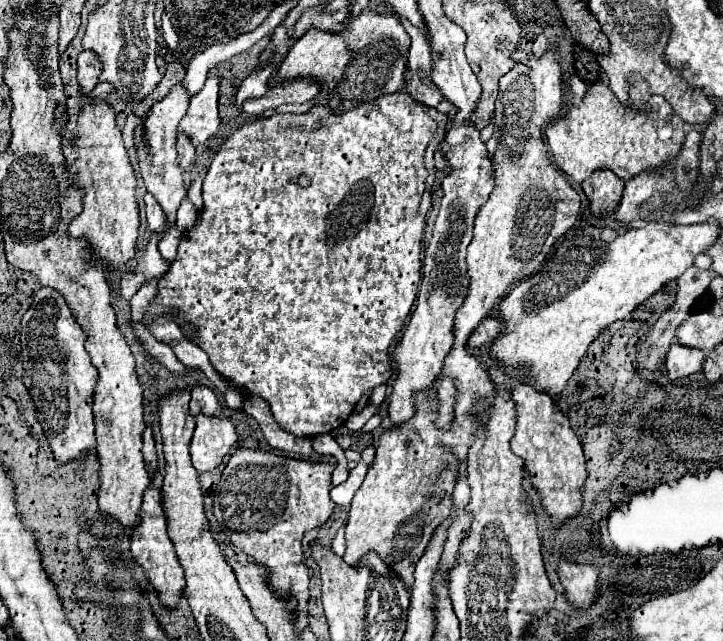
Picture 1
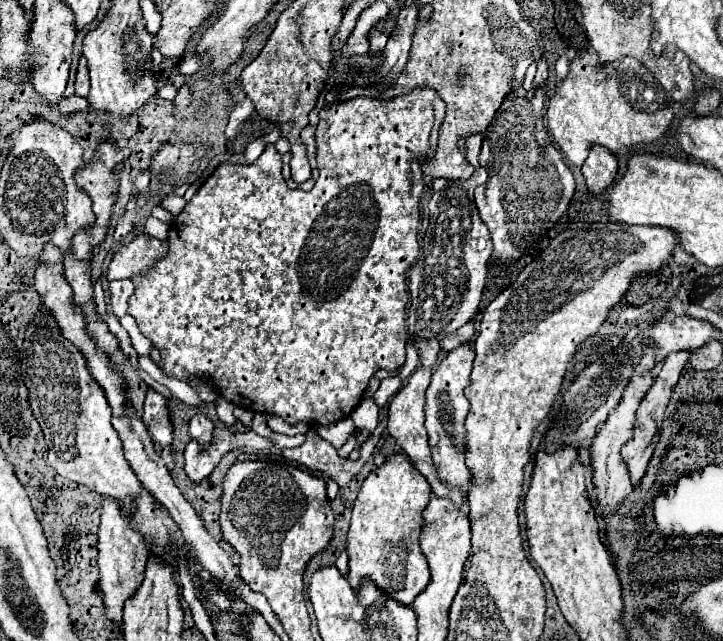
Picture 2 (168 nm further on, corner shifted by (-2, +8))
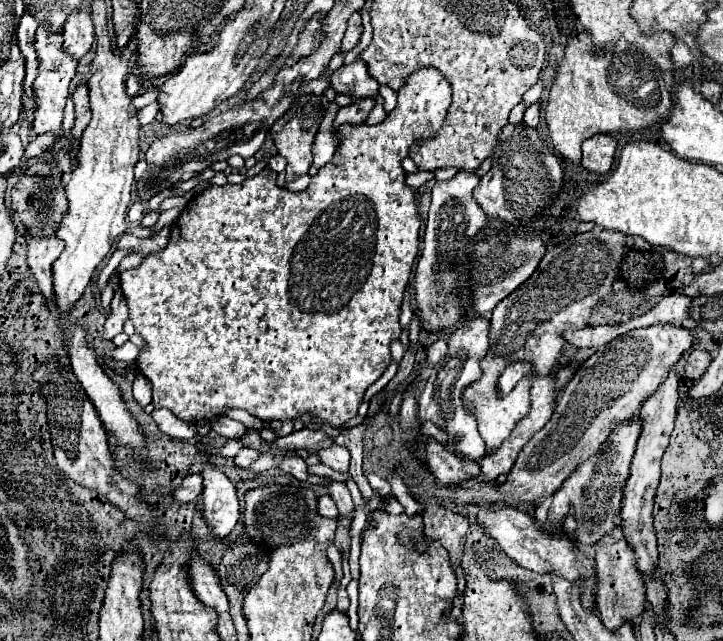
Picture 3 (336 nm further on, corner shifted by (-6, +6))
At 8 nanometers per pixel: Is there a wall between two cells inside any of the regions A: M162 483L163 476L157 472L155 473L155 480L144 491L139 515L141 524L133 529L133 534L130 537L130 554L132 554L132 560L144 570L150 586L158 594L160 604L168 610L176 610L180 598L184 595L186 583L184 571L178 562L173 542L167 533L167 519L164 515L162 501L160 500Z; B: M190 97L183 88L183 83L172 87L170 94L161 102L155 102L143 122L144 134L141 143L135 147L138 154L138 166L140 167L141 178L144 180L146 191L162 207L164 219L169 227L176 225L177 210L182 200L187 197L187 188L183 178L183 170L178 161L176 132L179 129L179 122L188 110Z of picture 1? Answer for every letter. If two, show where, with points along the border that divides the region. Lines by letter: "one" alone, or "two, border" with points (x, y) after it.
A: one
B: one

